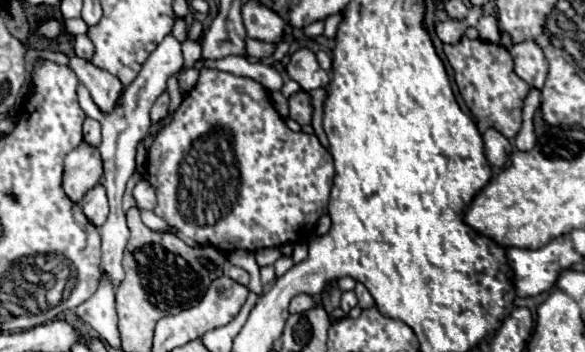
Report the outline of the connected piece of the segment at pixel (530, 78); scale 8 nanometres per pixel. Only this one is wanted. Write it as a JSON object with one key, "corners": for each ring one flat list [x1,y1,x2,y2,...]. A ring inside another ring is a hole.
{"corners":[[523,41,513,45,509,53,513,55,517,75,525,79,535,91,541,93,545,77,547,77,547,69,549,69,543,49,535,41]]}

